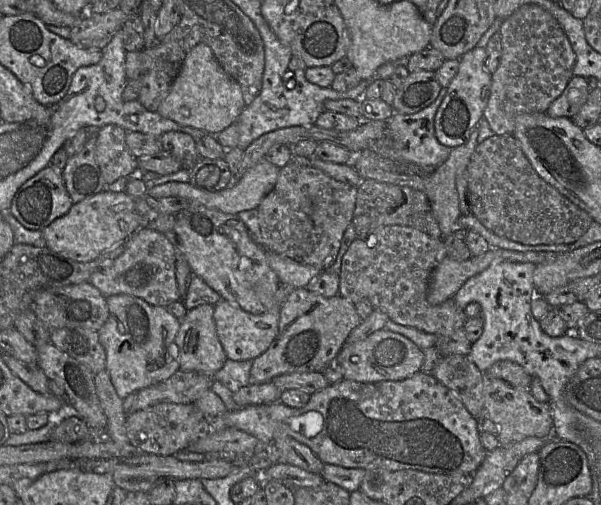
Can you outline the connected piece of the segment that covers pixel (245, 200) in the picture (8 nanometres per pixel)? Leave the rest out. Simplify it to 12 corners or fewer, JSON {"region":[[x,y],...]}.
{"region":[[263,158],[238,183],[218,192],[189,182],[147,187],[153,199],[182,197],[237,215],[257,209],[280,168]]}

